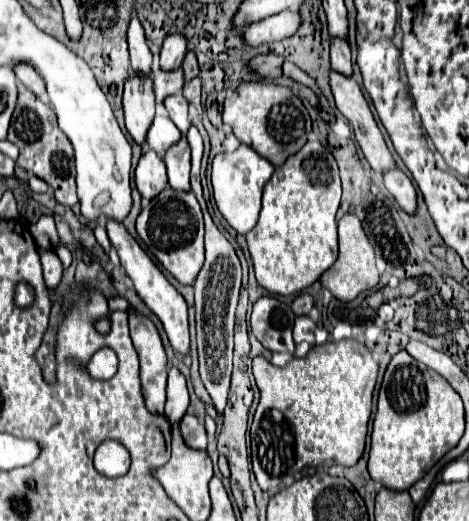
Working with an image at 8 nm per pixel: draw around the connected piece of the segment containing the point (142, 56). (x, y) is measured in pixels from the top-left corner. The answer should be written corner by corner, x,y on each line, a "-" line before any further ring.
133,16
131,24
129,24
127,38
129,38
129,52
131,52
131,72
149,76
151,74
153,56
151,56
151,50
149,50
147,40
145,40
143,26
139,24
137,16

